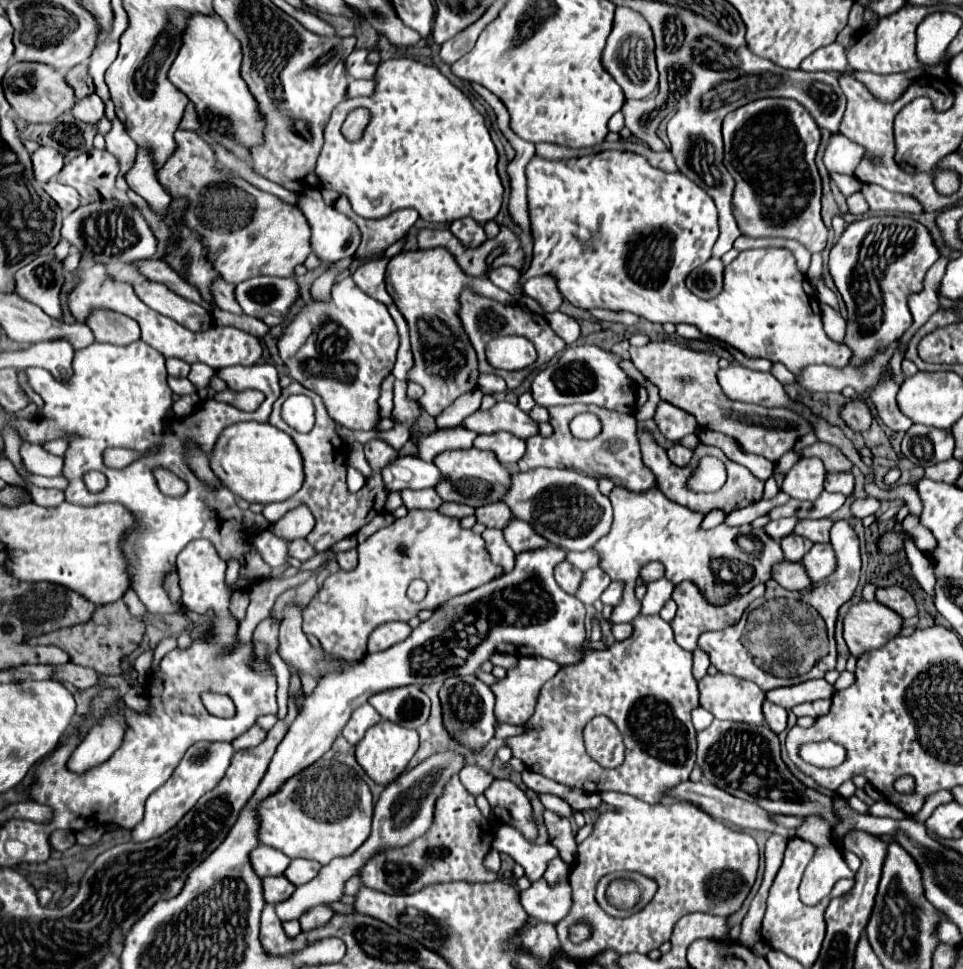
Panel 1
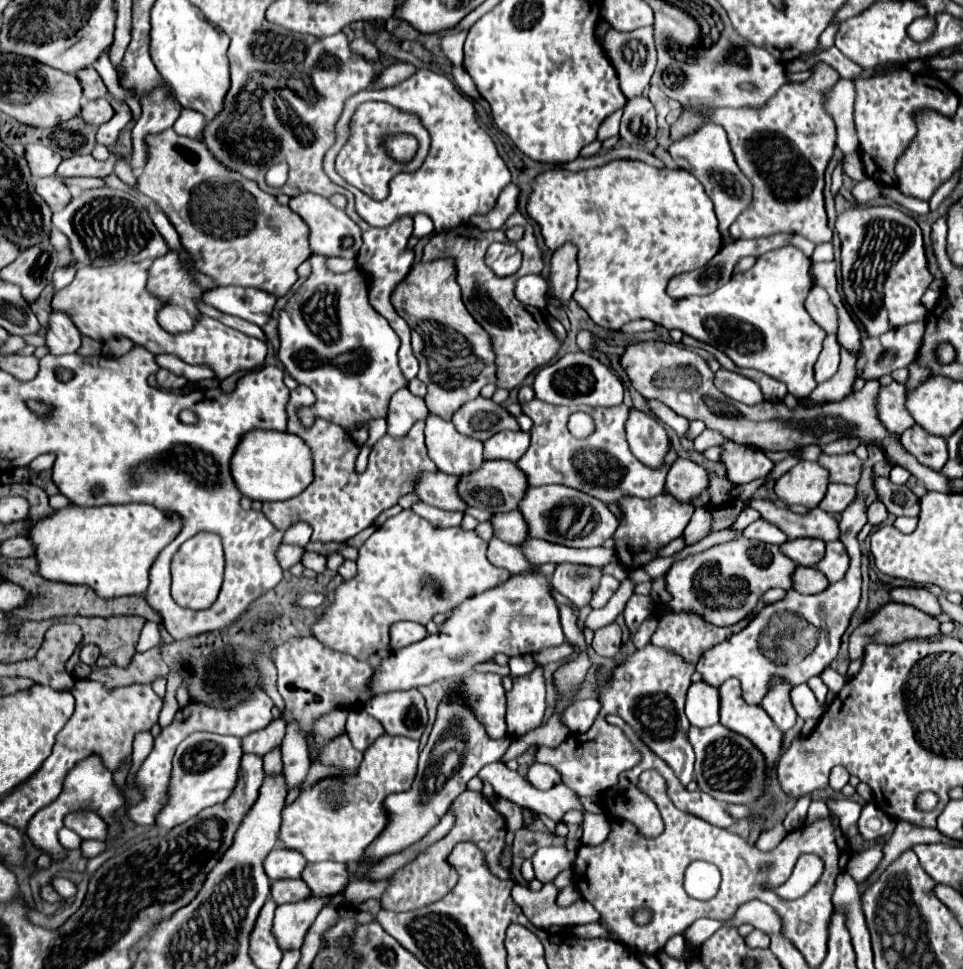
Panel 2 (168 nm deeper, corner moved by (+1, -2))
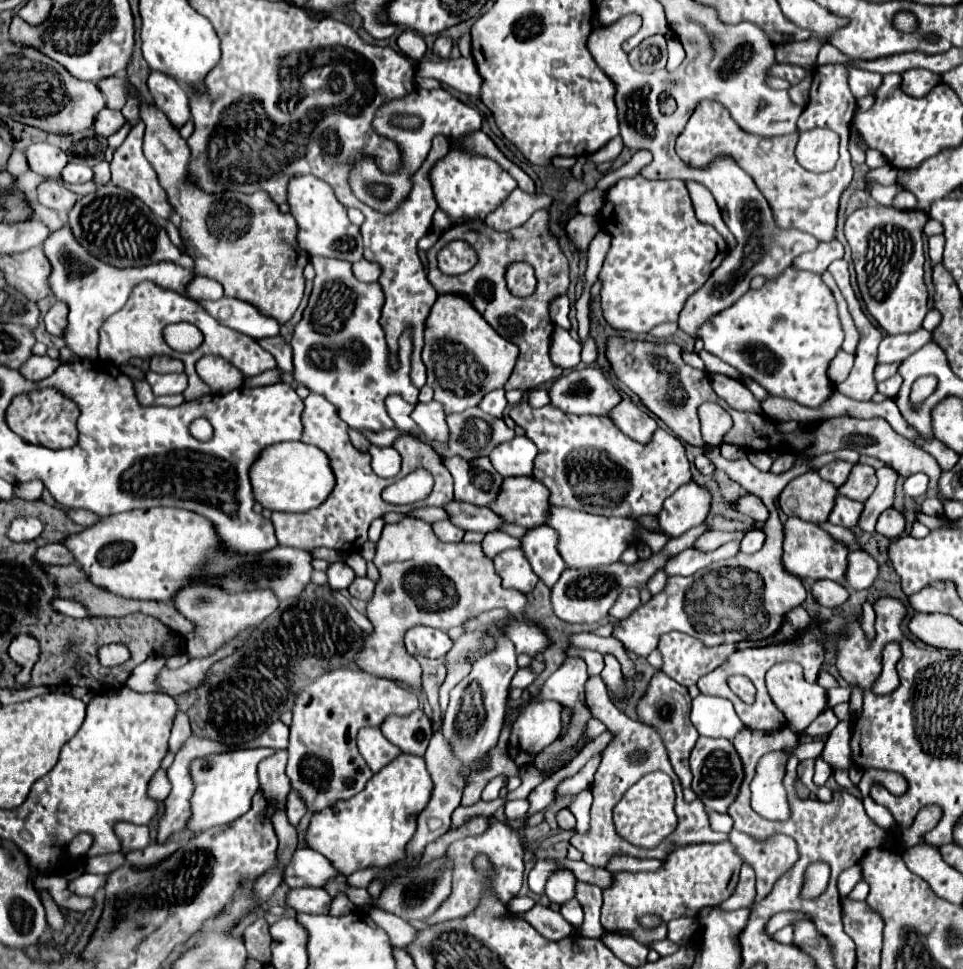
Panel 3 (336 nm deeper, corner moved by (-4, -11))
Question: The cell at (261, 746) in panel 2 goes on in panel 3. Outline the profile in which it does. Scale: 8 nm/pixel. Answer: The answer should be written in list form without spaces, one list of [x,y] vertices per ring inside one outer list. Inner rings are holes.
[[[275,750],[273,756],[261,760],[257,774],[261,788],[267,796],[267,800],[277,800],[281,808],[285,808],[285,796],[291,788],[289,776],[285,776],[285,764],[287,764],[287,750]]]

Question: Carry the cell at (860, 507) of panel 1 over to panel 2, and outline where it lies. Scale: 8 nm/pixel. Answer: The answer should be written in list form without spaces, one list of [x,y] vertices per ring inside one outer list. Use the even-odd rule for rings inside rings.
[[[874,501],[870,507],[868,507],[868,523],[870,525],[880,525],[884,519],[888,517],[888,511],[886,511],[886,507],[884,507],[884,503],[882,501]]]

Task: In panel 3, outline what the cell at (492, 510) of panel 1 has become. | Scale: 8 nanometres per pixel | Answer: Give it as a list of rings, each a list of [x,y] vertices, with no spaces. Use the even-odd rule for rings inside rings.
[[[543,524],[527,530],[527,534],[519,540],[521,550],[529,560],[533,572],[545,582],[547,588],[553,588],[561,572],[565,570],[565,562],[557,552],[557,532]]]

